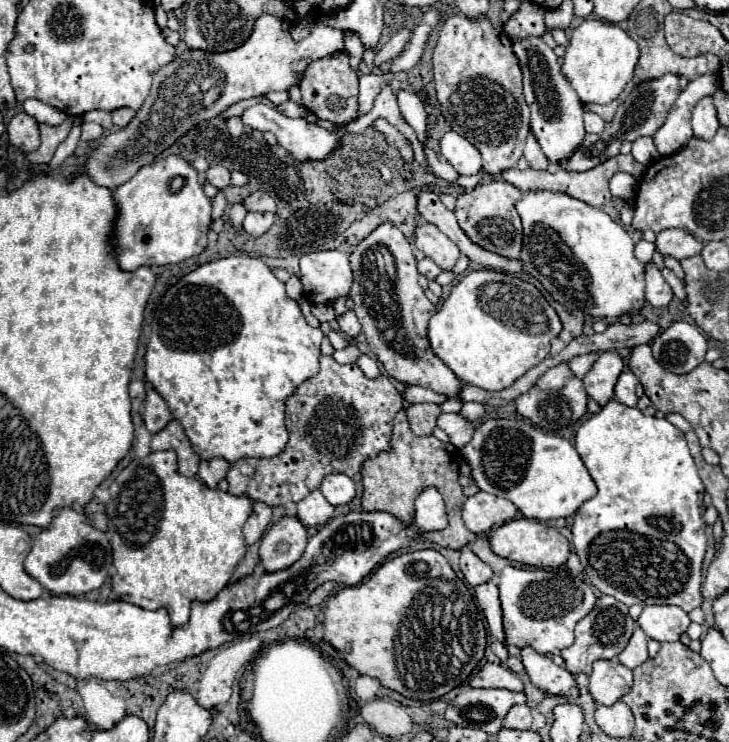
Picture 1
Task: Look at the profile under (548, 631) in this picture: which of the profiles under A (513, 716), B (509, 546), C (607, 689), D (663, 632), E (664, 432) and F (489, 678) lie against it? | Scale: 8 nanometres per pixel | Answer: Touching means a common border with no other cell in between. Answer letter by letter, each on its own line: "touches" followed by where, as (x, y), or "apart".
A: apart
B: touches (532, 566)
C: apart
D: apart
E: touches (588, 582)
F: apart

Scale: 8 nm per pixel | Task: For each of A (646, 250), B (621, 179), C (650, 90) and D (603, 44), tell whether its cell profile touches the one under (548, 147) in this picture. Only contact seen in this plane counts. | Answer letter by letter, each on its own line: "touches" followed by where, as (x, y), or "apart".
A: apart
B: apart
C: touches (574, 151)
D: touches (569, 84)

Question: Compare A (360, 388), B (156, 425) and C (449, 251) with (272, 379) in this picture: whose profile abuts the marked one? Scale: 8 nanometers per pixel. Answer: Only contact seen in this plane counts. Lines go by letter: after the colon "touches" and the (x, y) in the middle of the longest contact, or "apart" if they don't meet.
A: touches (284, 418)
B: touches (163, 399)
C: apart

